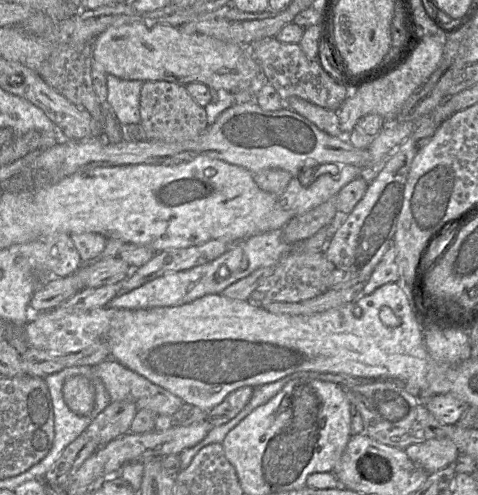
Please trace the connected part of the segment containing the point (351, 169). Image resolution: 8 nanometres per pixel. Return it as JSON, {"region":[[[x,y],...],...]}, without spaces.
{"region":[[[332,164],[336,164],[337,173],[323,174],[309,186],[302,185],[298,175],[292,177],[285,191],[278,197],[281,208],[293,211],[294,216],[303,214],[337,195],[348,182],[358,178],[363,169],[349,164]]]}

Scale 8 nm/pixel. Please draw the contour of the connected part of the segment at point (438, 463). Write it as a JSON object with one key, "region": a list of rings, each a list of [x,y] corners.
{"region":[[[446,438],[430,439],[404,450],[409,459],[429,475],[455,462],[460,454],[456,444]]]}

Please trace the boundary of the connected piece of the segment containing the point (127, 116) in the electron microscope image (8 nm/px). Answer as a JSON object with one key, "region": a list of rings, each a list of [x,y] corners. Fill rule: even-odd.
{"region":[[[107,74],[107,104],[121,126],[140,123],[140,80],[123,80]]]}

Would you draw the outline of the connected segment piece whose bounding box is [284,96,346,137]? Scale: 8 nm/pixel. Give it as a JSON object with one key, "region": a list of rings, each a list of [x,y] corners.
{"region":[[[296,96],[290,97],[284,102],[285,107],[302,115],[327,134],[334,137],[346,137],[340,128],[336,111],[320,107]]]}

